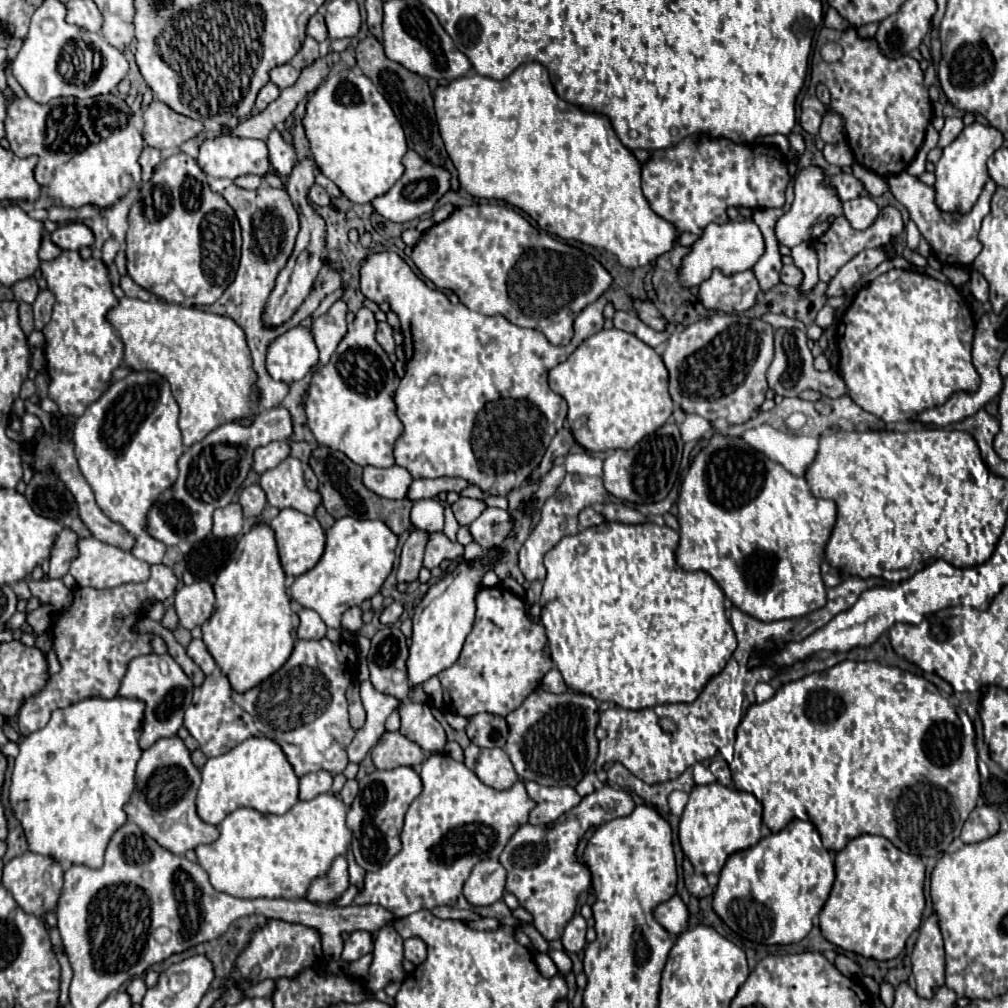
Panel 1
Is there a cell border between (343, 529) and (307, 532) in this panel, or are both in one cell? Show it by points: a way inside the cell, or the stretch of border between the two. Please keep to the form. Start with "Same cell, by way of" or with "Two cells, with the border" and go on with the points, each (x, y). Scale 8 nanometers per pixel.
Two cells, with the border (291, 580), (300, 577), (303, 573), (308, 573), (319, 562), (325, 550), (326, 532)

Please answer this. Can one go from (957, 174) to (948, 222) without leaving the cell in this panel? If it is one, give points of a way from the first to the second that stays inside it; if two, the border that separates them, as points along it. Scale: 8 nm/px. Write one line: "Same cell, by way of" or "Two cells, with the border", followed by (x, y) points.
Two cells, with the border (934, 186), (939, 209), (948, 212), (966, 213), (977, 202), (989, 178)

